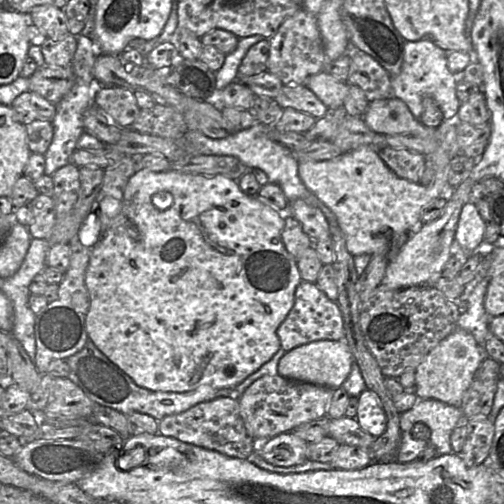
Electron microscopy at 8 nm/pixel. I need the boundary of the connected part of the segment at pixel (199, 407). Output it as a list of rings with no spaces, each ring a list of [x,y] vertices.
[[[232,397],[202,402],[182,413],[166,416],[159,421],[158,432],[234,458],[247,459],[254,450],[255,441],[247,433],[240,416],[238,399]]]

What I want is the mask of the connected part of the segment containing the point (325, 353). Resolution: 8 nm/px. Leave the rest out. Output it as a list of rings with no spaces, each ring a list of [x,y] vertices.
[[[318,340],[287,351],[279,360],[278,374],[290,380],[336,389],[348,378],[352,364],[352,351],[346,341]]]

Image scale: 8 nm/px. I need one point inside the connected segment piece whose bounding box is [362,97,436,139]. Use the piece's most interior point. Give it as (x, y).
(391, 116)

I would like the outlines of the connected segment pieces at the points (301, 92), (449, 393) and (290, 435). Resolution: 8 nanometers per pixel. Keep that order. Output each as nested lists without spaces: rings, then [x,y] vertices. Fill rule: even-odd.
[[[304,84],[282,85],[274,99],[282,109],[291,108],[321,118],[327,112],[327,107]]]
[[[457,327],[434,347],[415,369],[413,392],[418,399],[435,399],[452,406],[462,407],[464,395],[485,358],[483,347],[476,342],[473,335]]]
[[[293,431],[285,432],[264,440],[260,455],[275,466],[295,466],[308,460],[307,445],[308,443]]]

